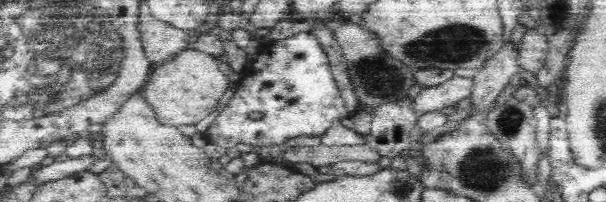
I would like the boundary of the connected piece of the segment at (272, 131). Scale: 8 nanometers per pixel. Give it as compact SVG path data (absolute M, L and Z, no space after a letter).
M309 31L274 41L262 48L256 60L249 63L243 78L243 88L237 90L223 112L209 126L205 135L209 143L234 148L240 142L253 147L282 144L300 135L321 136L328 128L341 122L349 114L348 105L342 100L335 82L328 56L321 43Z

